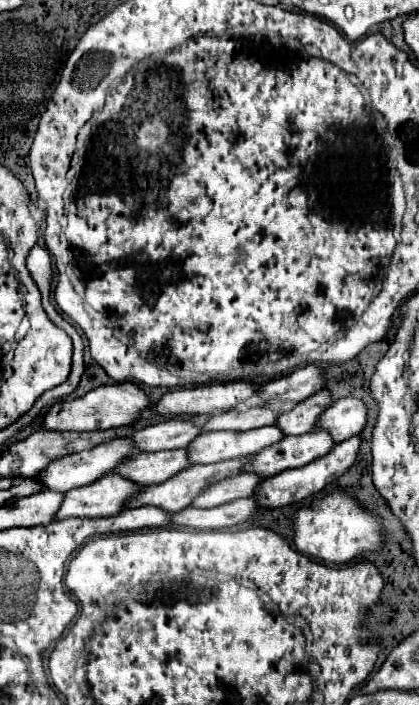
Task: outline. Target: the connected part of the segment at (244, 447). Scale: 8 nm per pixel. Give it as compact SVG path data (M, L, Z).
M263 426L247 432L203 432L187 446L189 462L213 464L229 458L257 454L281 438L283 432L277 426Z

